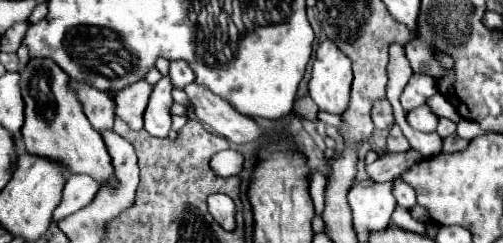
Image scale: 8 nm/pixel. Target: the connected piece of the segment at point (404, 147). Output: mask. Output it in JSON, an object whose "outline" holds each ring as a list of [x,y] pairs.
{"outline":[[[393,125],[389,131],[389,137],[387,137],[387,153],[405,153],[409,149],[411,147],[409,147],[407,139],[403,137],[399,125]]]}

